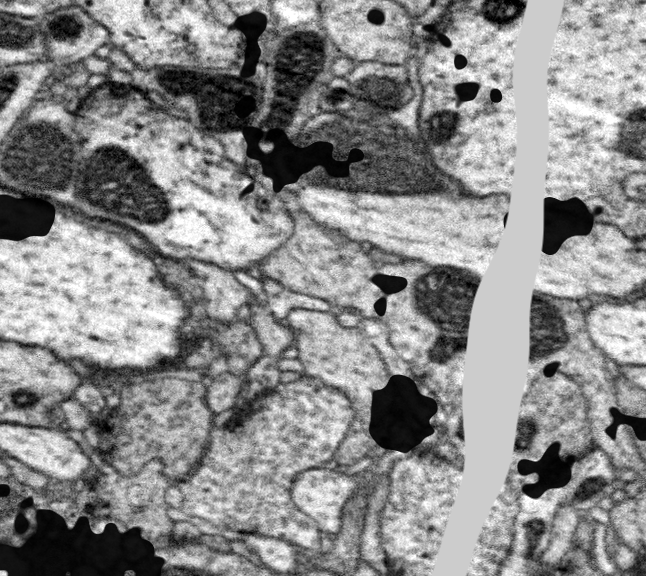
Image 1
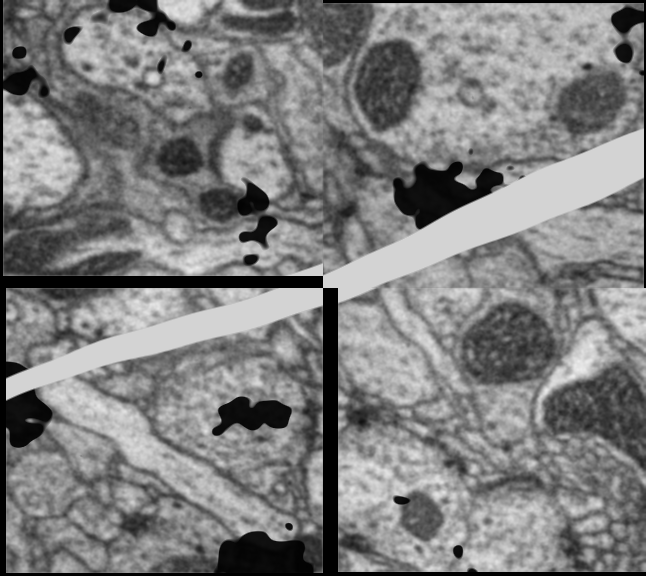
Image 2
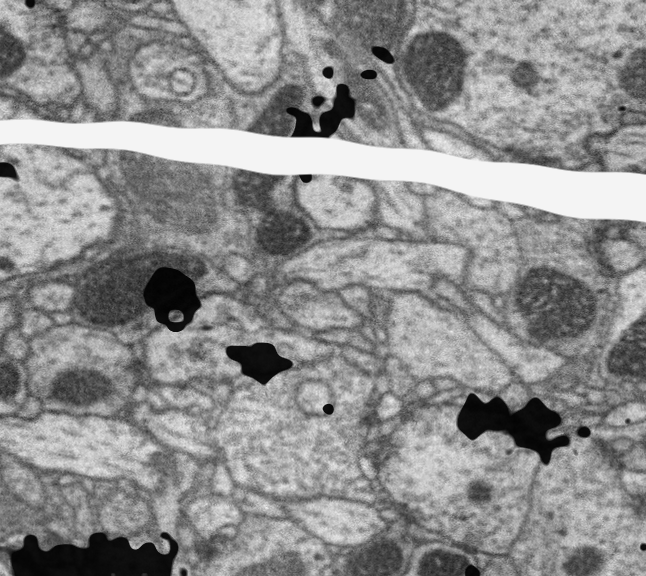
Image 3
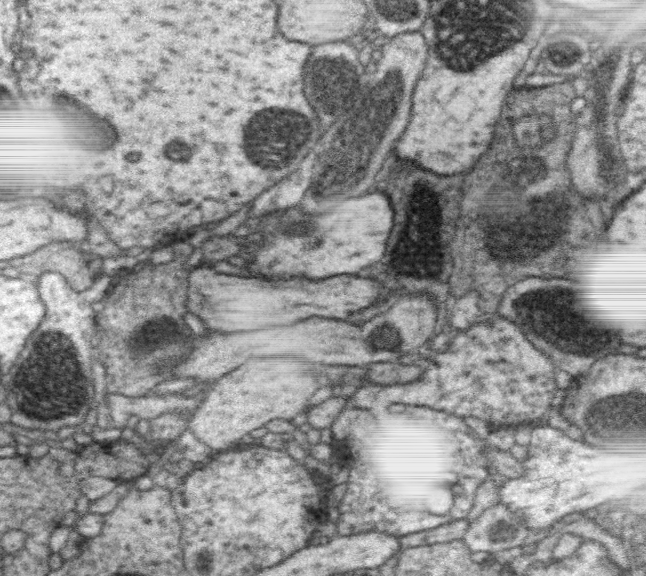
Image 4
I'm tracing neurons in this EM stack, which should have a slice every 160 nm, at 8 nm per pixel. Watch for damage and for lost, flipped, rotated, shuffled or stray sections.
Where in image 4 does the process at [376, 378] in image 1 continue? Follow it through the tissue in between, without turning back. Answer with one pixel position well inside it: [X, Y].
[262, 390]

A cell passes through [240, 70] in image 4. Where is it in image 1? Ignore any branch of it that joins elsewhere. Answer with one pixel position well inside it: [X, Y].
[560, 90]

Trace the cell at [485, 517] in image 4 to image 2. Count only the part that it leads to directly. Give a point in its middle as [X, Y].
[128, 497]

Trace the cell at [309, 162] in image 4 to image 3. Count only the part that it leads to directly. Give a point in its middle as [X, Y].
[448, 145]

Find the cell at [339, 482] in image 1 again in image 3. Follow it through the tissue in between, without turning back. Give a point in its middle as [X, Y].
[463, 474]

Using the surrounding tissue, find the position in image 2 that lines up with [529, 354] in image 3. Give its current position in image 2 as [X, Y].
[473, 388]

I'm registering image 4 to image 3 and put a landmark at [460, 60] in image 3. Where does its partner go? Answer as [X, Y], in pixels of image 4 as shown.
[236, 129]

